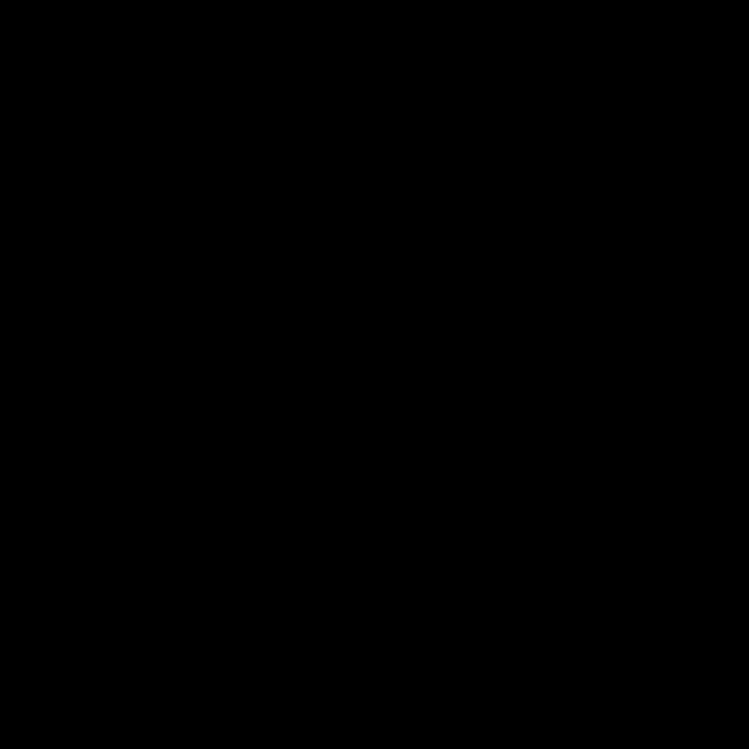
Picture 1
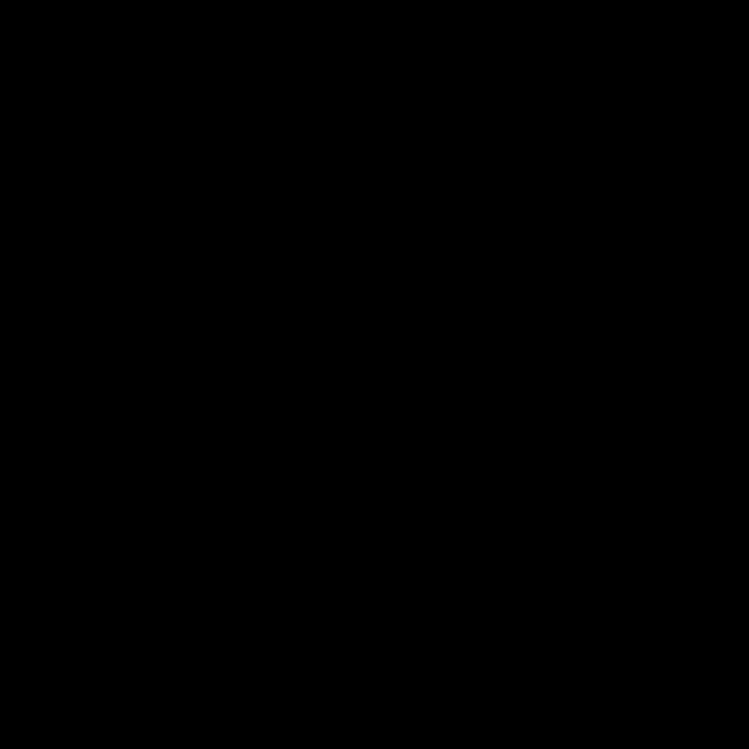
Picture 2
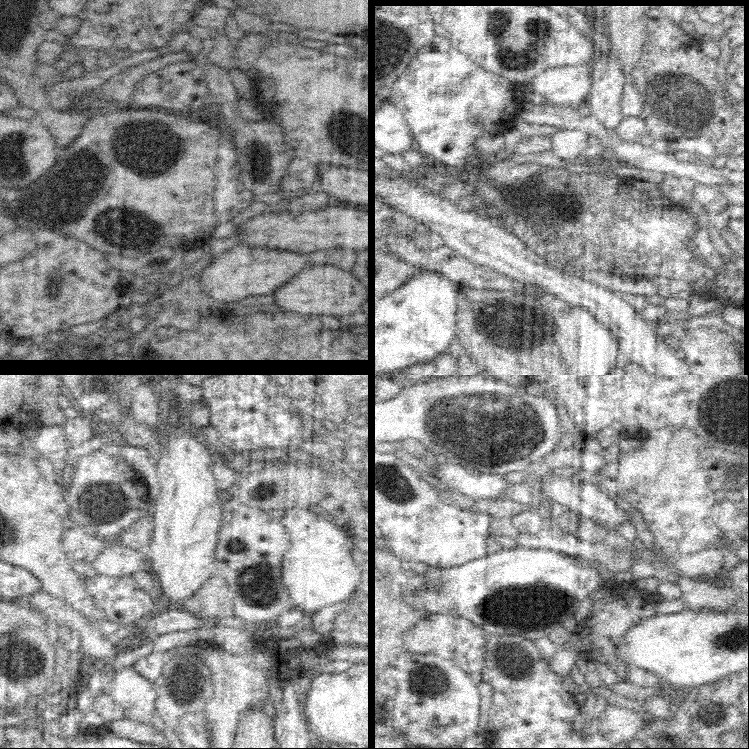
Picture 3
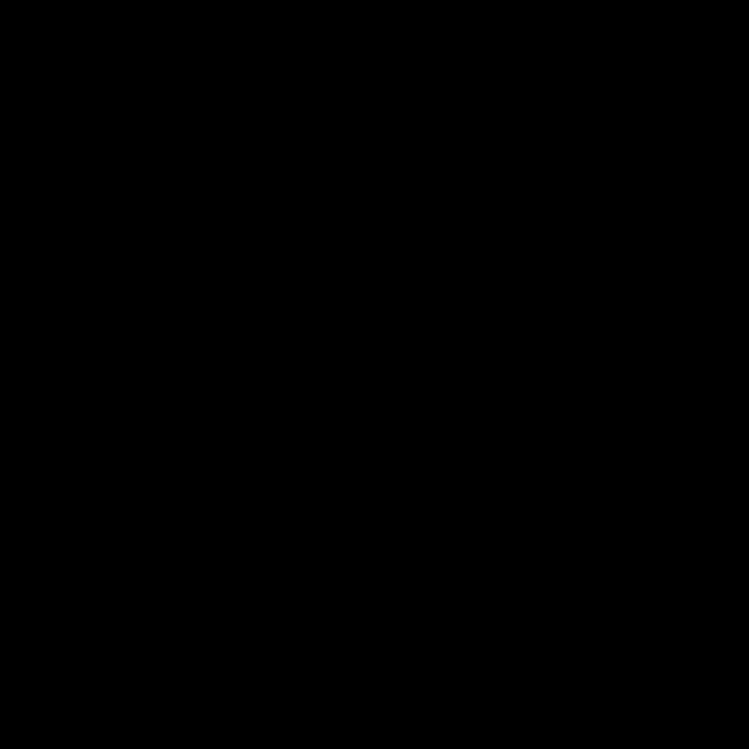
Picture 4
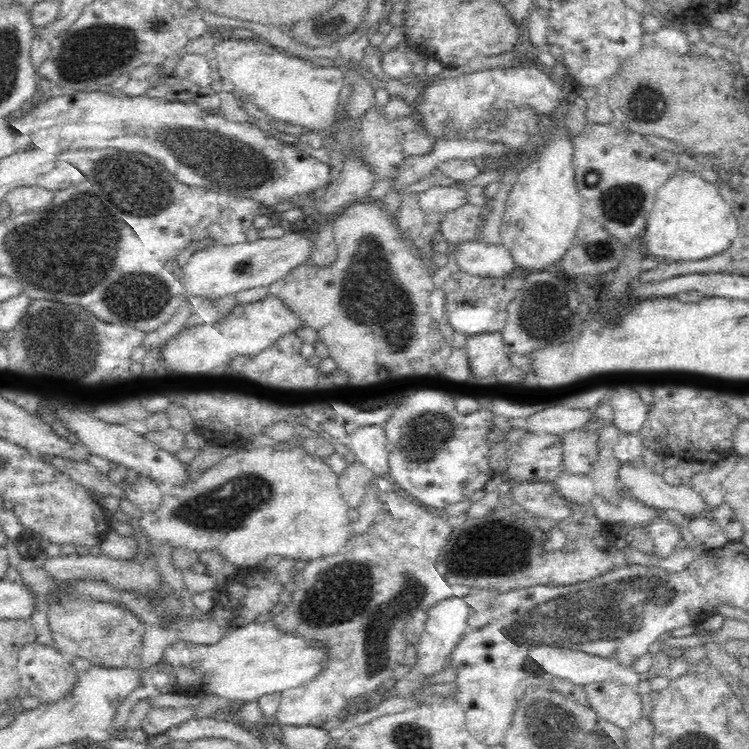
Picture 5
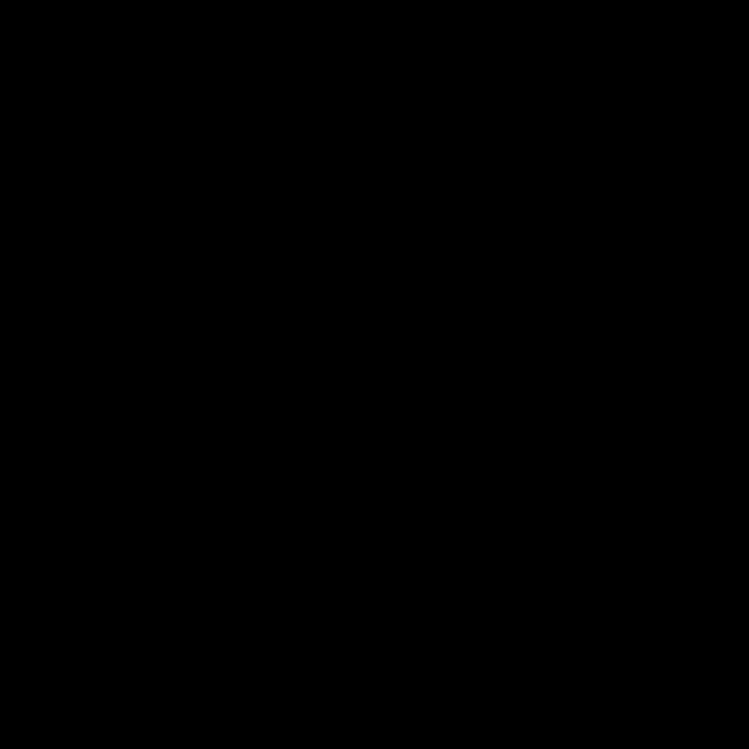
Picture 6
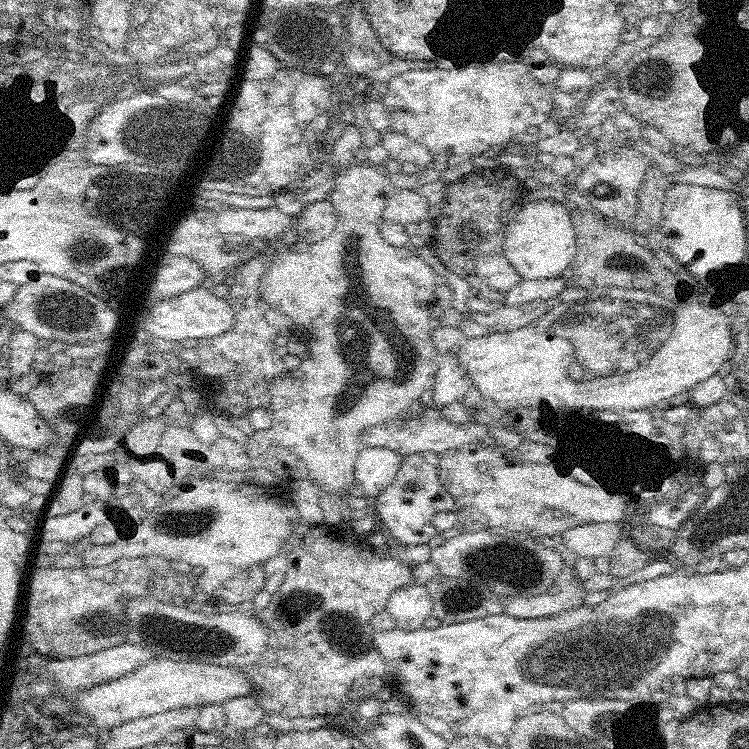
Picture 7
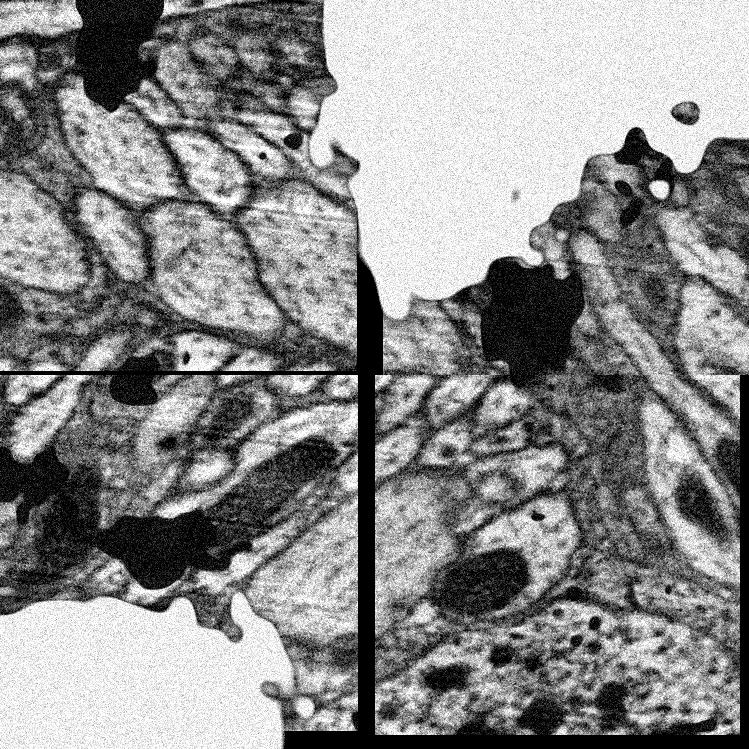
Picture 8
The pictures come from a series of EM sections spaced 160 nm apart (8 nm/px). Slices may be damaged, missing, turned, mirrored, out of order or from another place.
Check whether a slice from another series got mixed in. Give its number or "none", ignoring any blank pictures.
8

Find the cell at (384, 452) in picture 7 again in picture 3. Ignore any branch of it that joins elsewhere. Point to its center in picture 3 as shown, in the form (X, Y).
(387, 130)

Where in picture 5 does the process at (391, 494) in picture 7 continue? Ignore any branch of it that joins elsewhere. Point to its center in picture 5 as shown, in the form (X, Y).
(435, 455)

